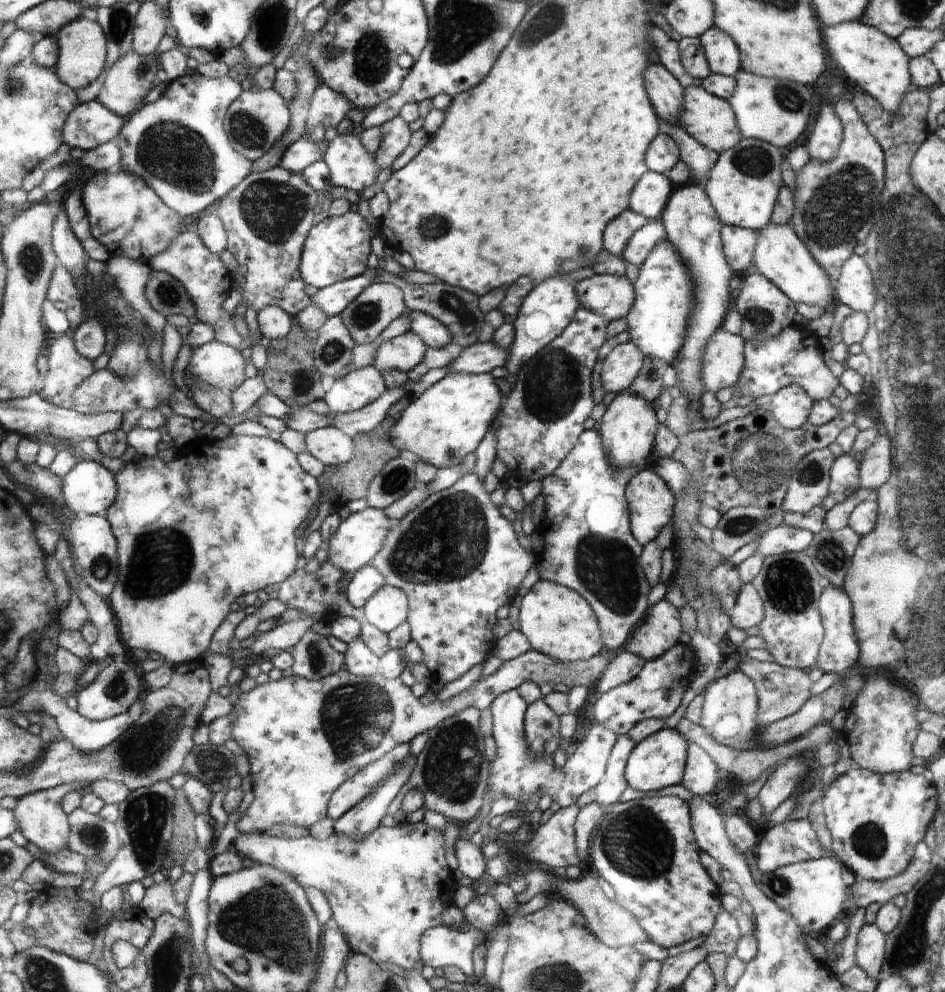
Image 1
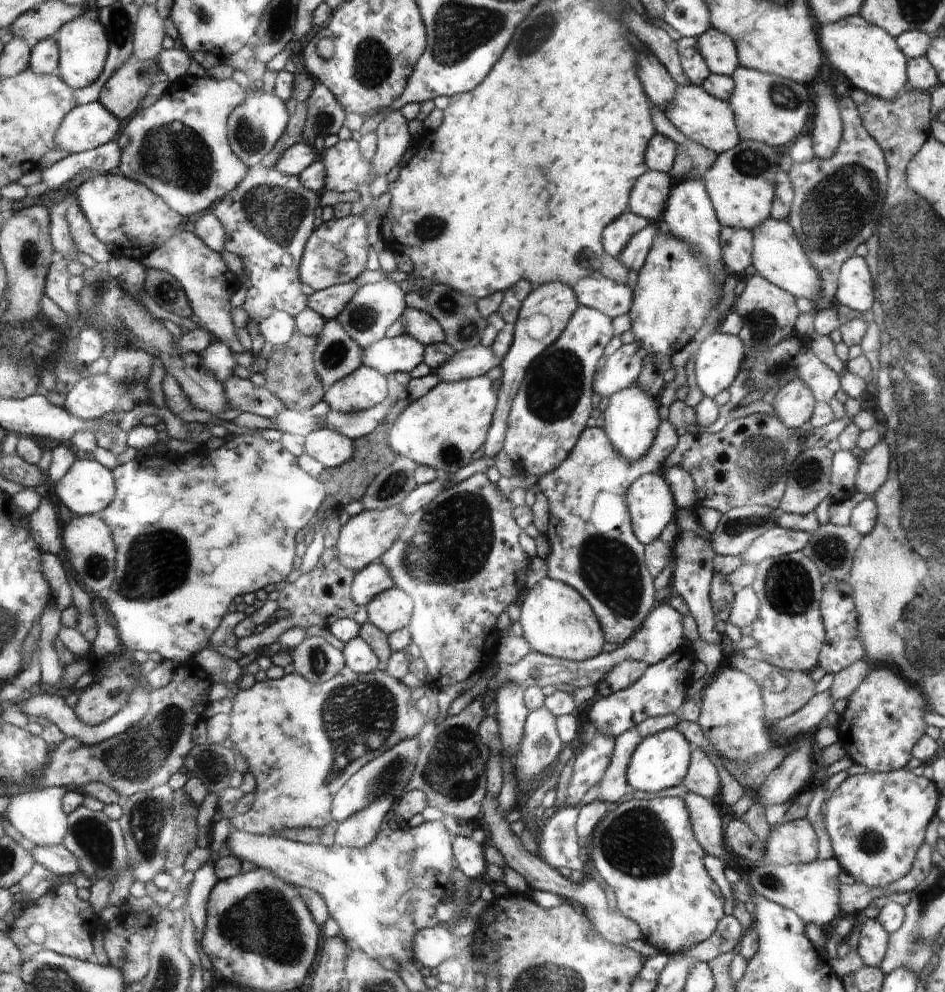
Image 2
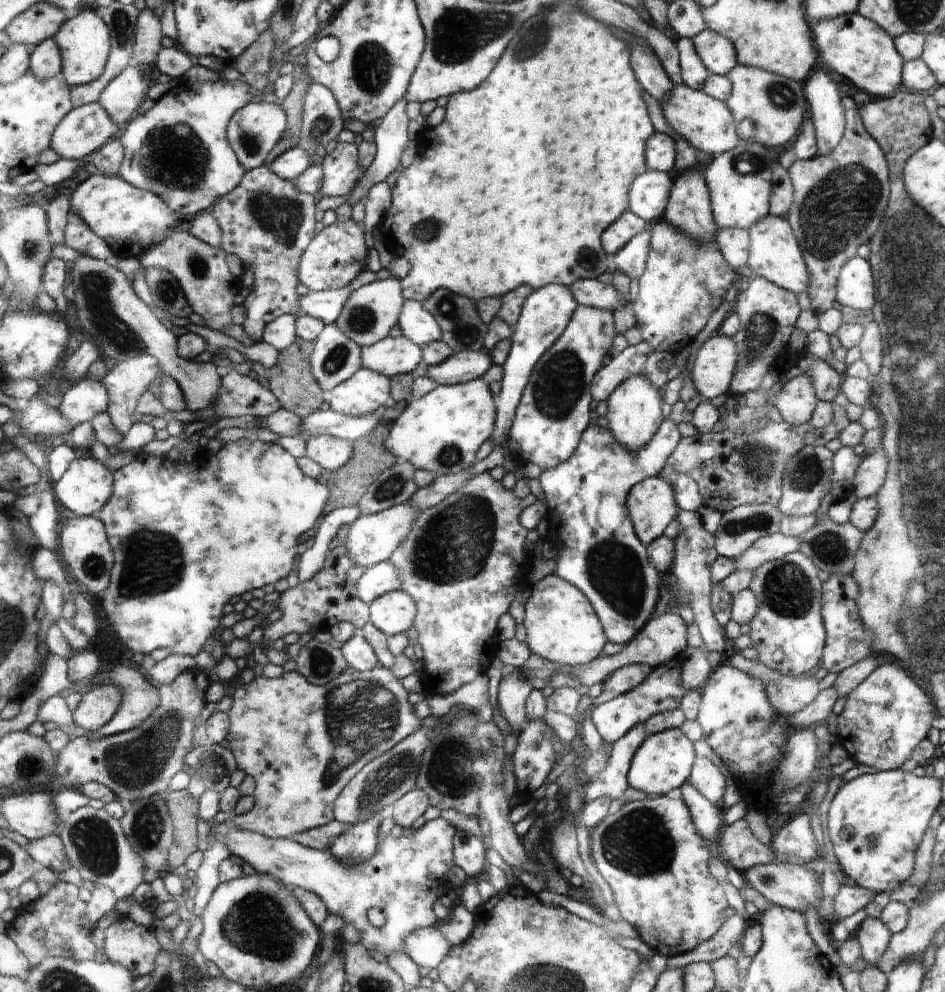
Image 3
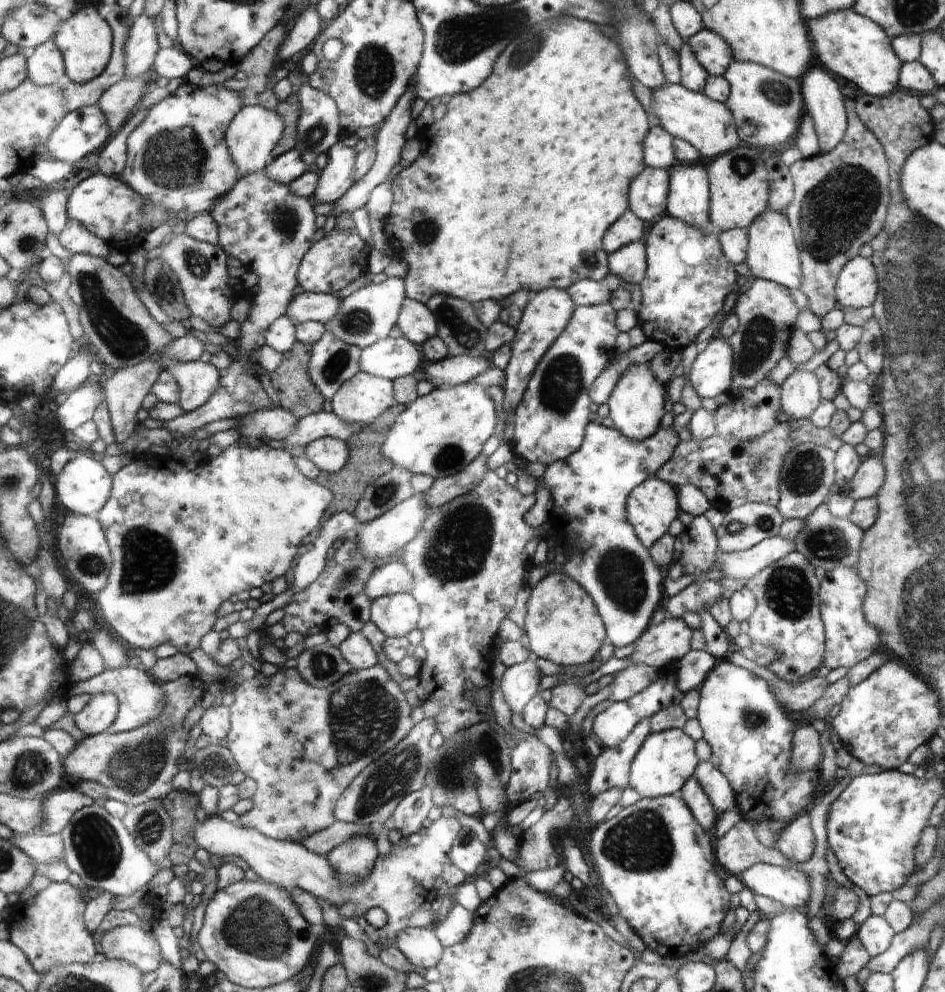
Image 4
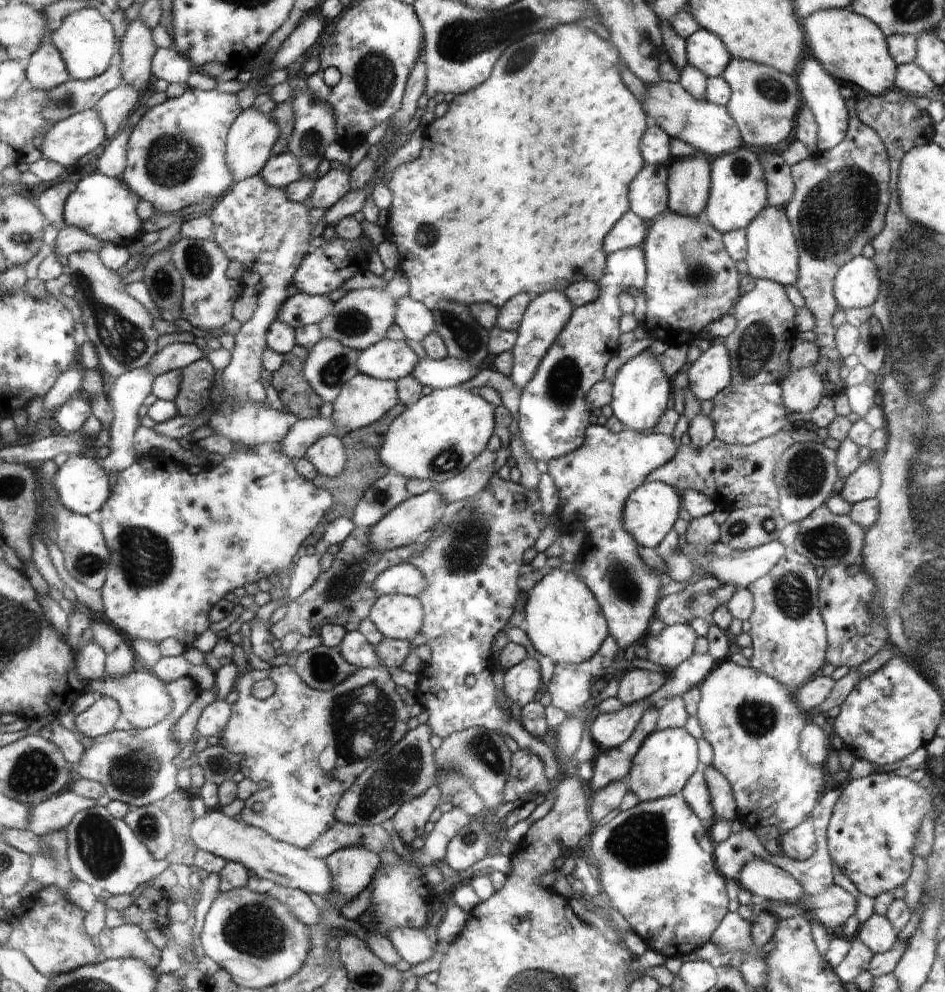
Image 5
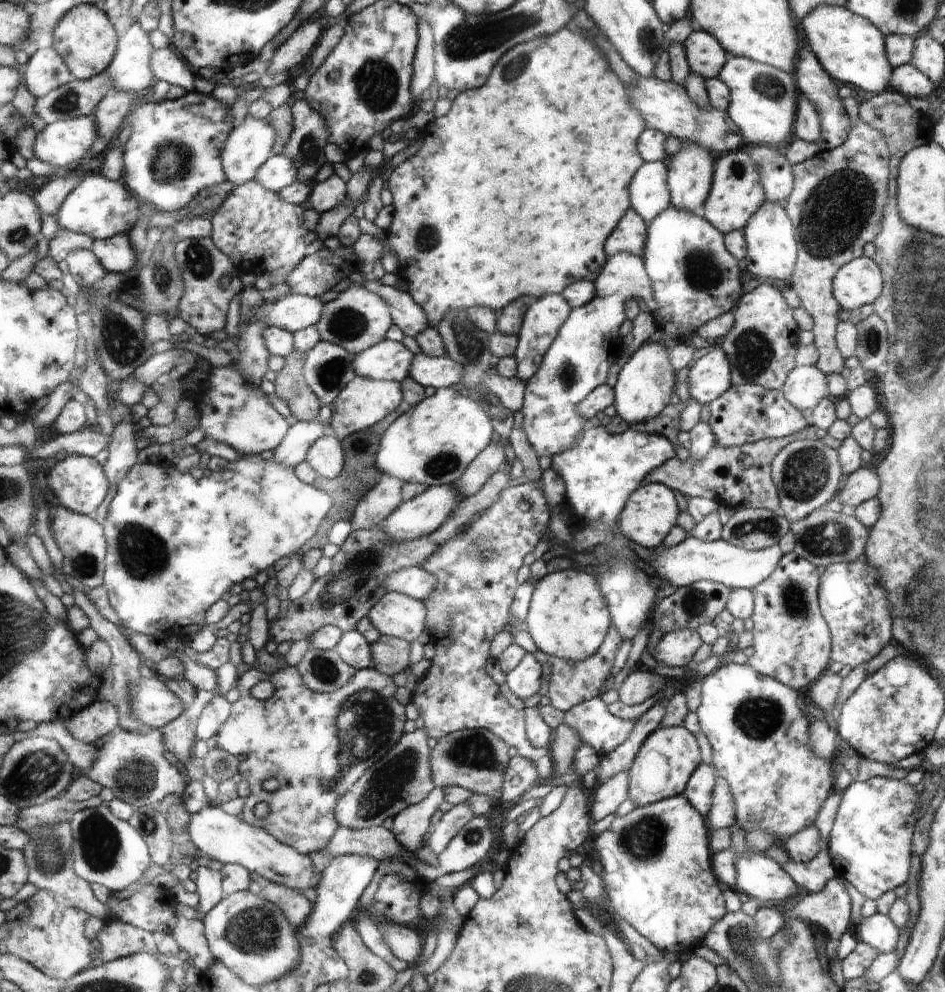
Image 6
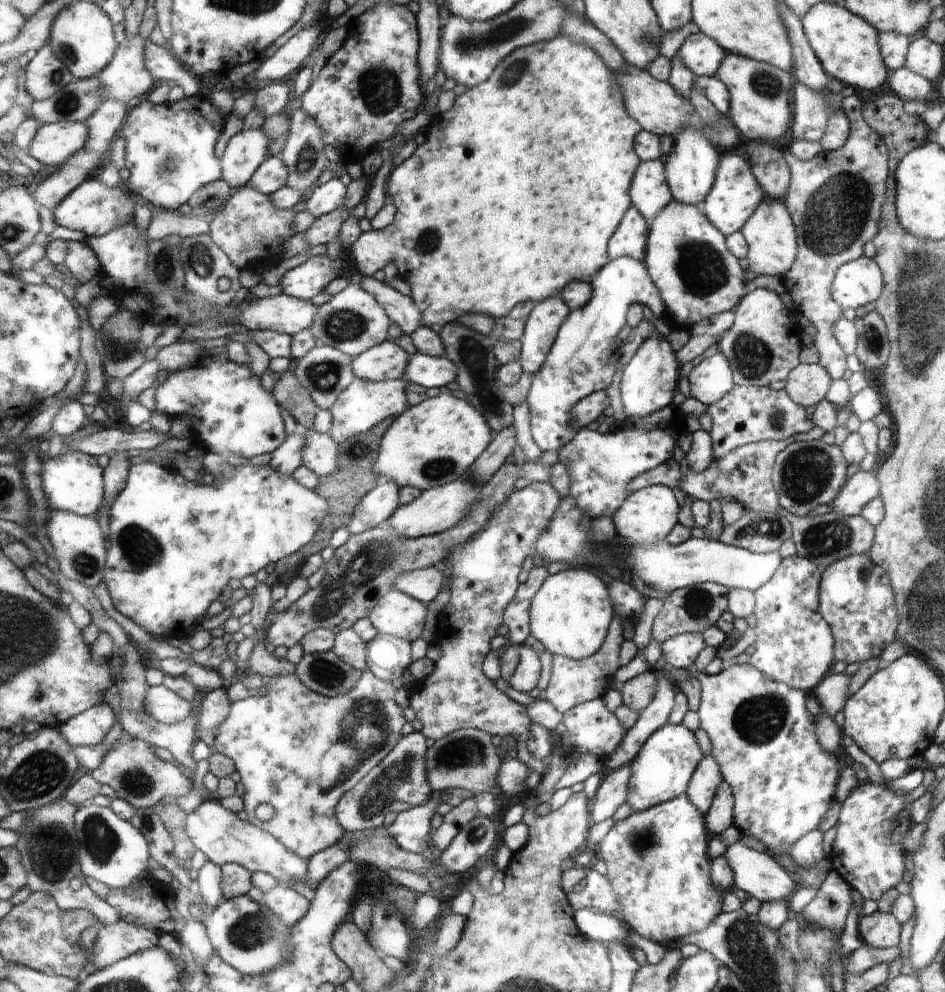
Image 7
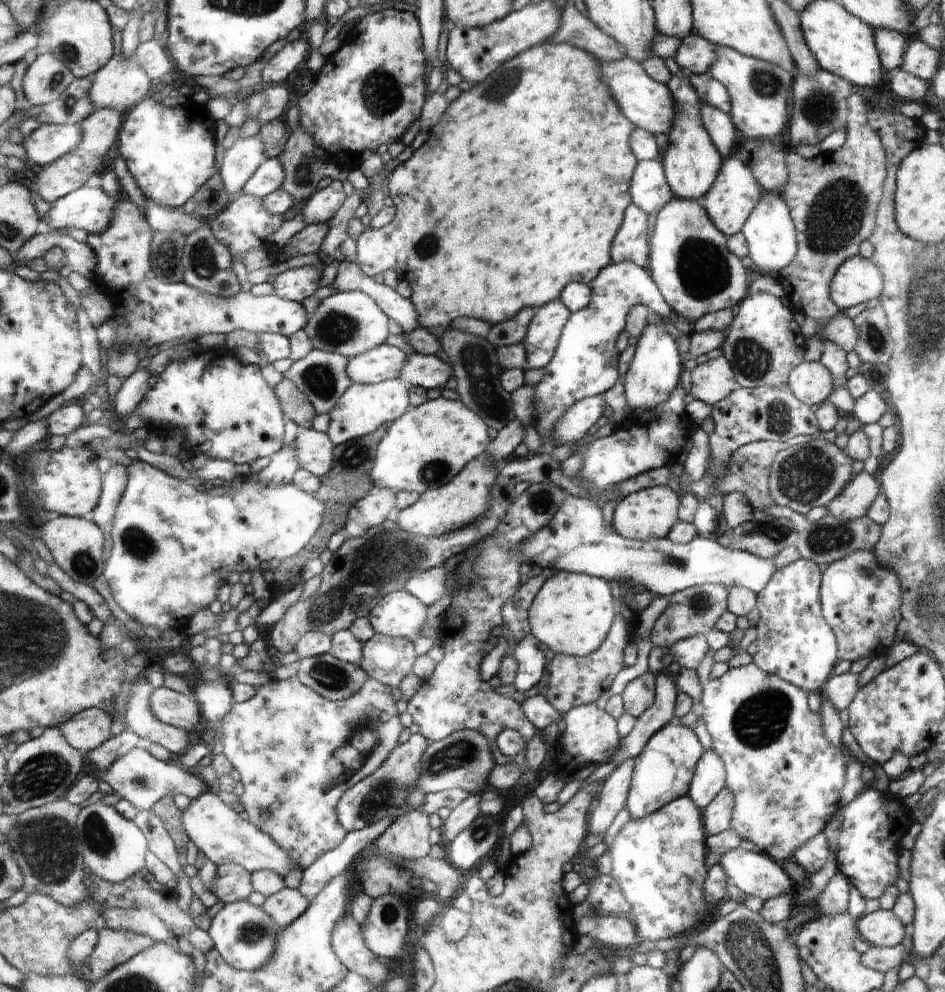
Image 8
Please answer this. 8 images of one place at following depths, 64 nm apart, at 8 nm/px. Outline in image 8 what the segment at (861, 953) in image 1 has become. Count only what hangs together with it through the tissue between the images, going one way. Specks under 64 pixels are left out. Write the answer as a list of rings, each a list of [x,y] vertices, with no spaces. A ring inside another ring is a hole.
[[[878,909],[865,913],[857,921],[862,939],[875,947],[899,948],[908,931],[907,926],[893,910]]]

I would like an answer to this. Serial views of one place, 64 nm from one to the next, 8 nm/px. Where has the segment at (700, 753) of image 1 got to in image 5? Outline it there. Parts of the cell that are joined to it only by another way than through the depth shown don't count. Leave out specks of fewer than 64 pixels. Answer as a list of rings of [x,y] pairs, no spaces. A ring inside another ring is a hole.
[[[708,766],[706,779],[709,780],[709,790],[712,794],[713,809],[716,811],[716,819],[719,822],[734,822],[737,819],[737,799],[733,794],[732,784],[729,779],[716,770],[713,766]]]

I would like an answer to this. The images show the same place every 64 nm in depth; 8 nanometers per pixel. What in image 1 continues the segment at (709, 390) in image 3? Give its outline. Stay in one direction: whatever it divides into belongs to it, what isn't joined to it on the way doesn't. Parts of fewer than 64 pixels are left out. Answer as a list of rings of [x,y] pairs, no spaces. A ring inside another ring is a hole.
[[[718,329],[702,358],[704,390],[716,393],[727,386],[735,386],[744,372],[744,354],[745,342],[741,335]]]

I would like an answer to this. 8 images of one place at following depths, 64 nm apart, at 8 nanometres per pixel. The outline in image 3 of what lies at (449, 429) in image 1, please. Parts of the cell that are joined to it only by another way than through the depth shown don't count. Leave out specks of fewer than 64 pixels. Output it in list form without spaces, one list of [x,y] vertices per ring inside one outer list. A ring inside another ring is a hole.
[[[474,379],[453,385],[437,385],[421,398],[413,398],[404,407],[404,412],[397,418],[392,432],[386,438],[386,448],[402,462],[410,462],[417,470],[427,470],[435,475],[456,474],[476,462],[480,446],[490,439],[494,428],[494,396],[484,380]]]

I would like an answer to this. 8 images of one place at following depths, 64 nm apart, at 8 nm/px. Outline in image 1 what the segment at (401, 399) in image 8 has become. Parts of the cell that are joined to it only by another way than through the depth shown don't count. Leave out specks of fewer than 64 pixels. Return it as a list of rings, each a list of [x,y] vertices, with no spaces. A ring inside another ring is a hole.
[[[370,365],[338,377],[323,399],[333,413],[348,413],[377,401],[387,388],[381,371]]]

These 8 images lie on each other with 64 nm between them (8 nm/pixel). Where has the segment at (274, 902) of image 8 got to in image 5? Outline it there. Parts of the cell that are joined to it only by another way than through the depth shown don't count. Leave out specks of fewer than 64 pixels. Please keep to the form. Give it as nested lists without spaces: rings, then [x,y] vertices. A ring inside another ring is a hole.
[[[275,883],[275,886],[272,886],[266,894],[279,898],[282,902],[286,902],[289,909],[293,911],[294,918],[297,918],[298,922],[302,922],[304,926],[313,927],[322,921],[318,905],[303,890],[282,887]]]

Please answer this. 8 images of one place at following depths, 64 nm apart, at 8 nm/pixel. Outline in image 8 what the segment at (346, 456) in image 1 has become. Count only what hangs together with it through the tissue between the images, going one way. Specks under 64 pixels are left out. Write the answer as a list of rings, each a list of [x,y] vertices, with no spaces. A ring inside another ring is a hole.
[[[299,429],[293,443],[294,456],[300,468],[319,478],[333,468],[336,447],[326,433],[314,429]]]

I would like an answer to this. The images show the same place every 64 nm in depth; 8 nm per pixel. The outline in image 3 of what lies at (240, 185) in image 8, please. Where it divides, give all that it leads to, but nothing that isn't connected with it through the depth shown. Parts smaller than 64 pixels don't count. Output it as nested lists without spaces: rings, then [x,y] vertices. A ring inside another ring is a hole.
[[[264,100],[262,102],[248,102],[242,110],[238,110],[230,123],[229,139],[232,148],[242,162],[242,166],[245,166],[246,170],[252,170],[264,165],[266,156],[282,138],[286,126],[286,114],[280,108],[279,102],[275,104],[274,102],[264,102]]]

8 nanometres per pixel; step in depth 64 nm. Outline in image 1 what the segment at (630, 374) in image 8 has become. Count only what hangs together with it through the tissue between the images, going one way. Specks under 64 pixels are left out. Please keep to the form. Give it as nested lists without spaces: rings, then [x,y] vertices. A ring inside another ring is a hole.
[[[632,391],[620,392],[607,406],[602,415],[600,432],[604,440],[605,450],[614,466],[621,468],[638,468],[645,466],[654,448],[654,438],[658,422],[654,418],[654,410],[646,404],[646,399]]]

